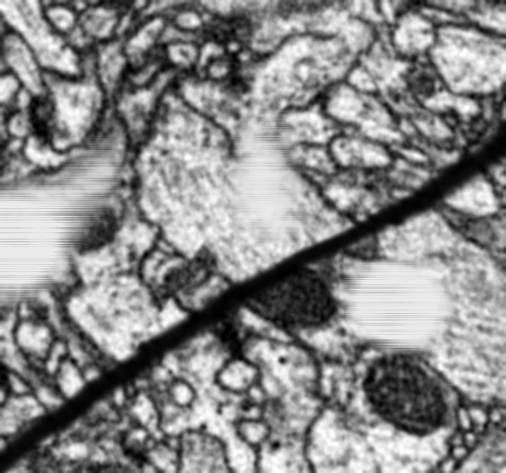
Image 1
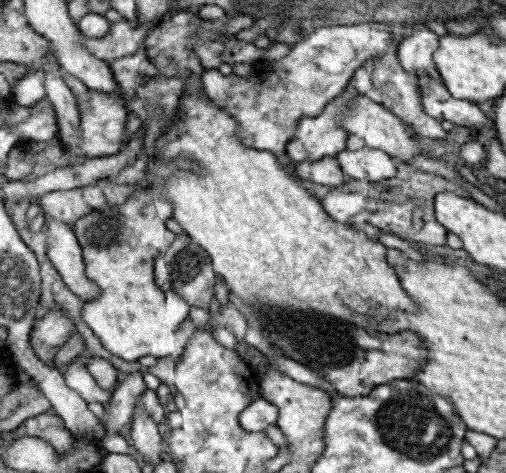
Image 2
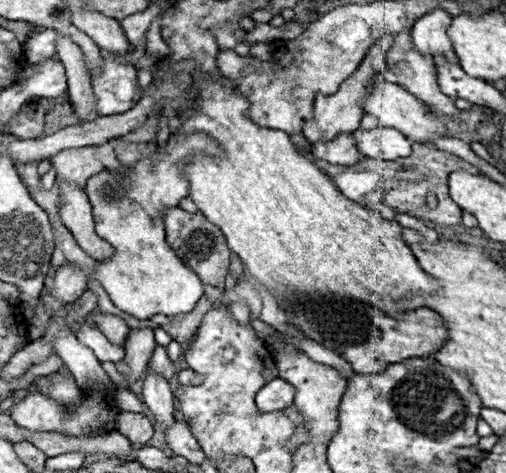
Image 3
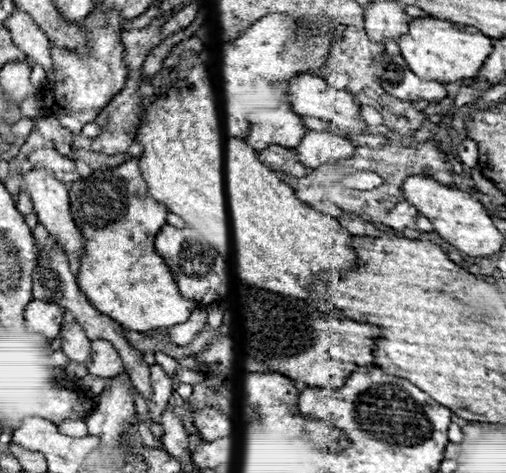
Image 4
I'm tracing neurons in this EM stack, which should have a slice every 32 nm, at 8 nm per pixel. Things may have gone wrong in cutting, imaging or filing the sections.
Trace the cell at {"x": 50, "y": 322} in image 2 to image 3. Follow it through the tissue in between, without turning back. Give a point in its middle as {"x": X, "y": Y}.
{"x": 70, "y": 283}

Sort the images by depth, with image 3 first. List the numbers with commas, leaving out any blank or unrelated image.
3, 2, 1, 4

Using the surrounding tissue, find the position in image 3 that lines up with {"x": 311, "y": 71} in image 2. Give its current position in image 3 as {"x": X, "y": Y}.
{"x": 325, "y": 49}

